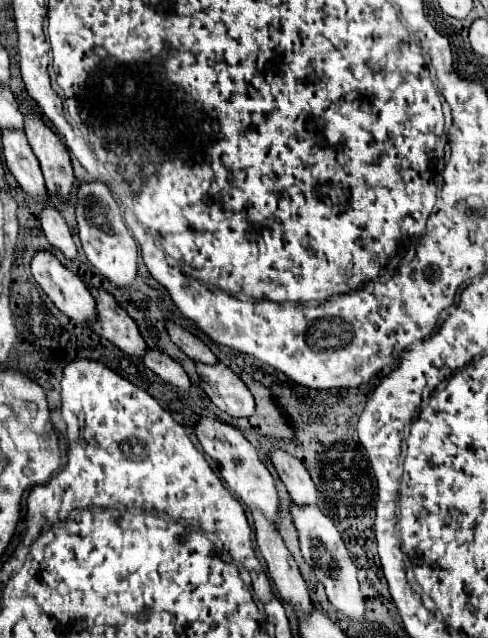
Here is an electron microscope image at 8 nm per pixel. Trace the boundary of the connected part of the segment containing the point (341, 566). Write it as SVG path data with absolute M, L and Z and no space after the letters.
M290 503L290 513L294 519L294 527L298 531L302 557L314 567L318 581L326 587L326 595L328 595L330 603L336 607L336 611L340 611L350 621L362 621L366 607L364 607L364 599L360 595L356 567L348 555L348 549L346 549L338 529L316 505L300 507L298 503Z

